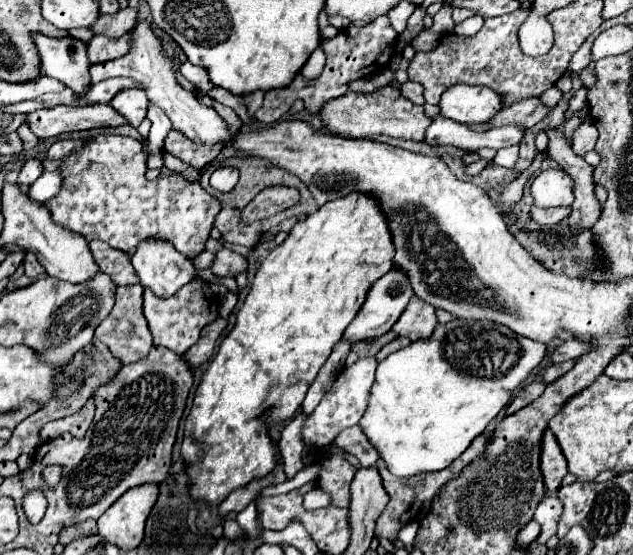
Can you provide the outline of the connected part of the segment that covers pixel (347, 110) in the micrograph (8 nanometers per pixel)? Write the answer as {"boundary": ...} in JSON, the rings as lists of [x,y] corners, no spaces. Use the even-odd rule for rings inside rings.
{"boundary":[[[387,85],[383,89],[377,89],[373,93],[345,93],[341,97],[335,97],[327,101],[319,109],[323,127],[339,133],[339,135],[351,135],[351,137],[373,137],[373,135],[387,135],[395,139],[411,139],[411,141],[423,141],[425,129],[431,123],[431,119],[425,115],[421,105],[411,103],[401,95],[401,91],[393,85]]]}

